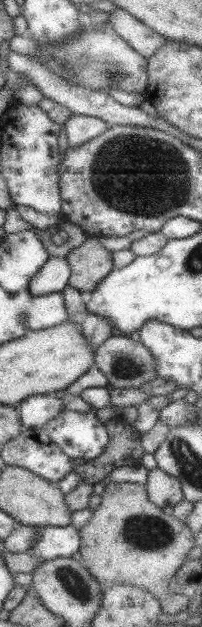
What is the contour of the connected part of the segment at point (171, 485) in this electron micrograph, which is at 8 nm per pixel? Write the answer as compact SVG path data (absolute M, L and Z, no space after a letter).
M159 468L149 471L146 489L149 500L167 510L184 500L181 482Z

